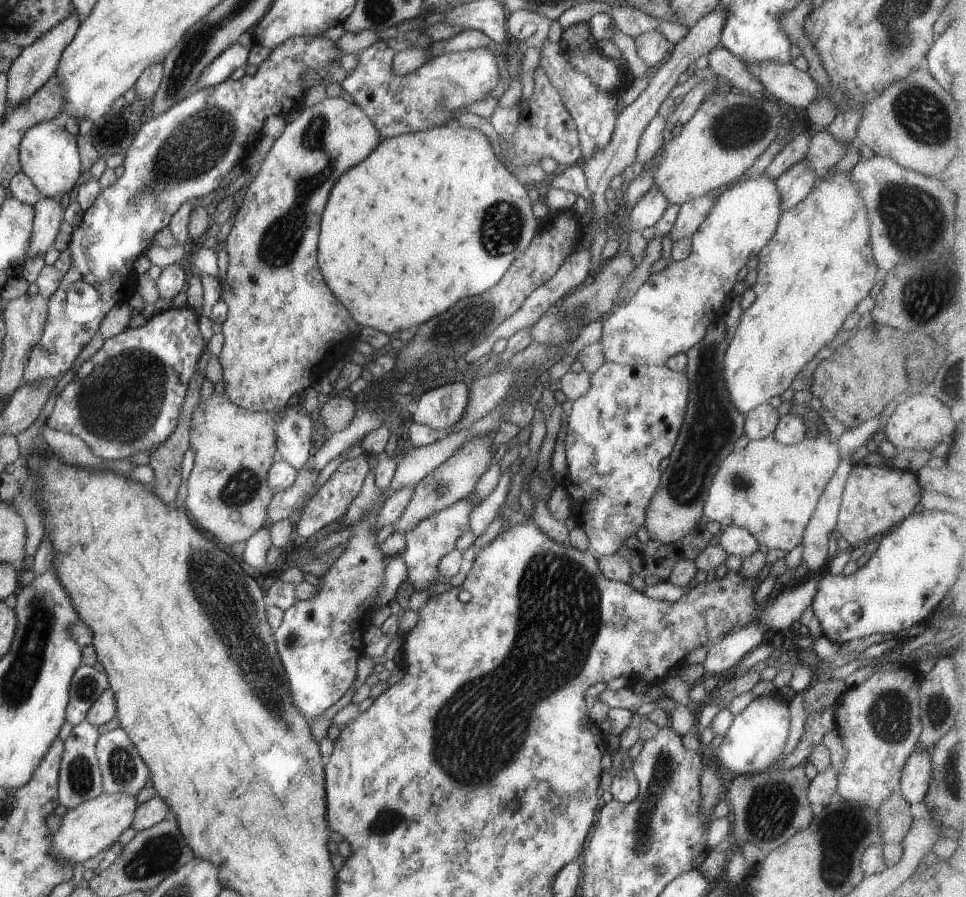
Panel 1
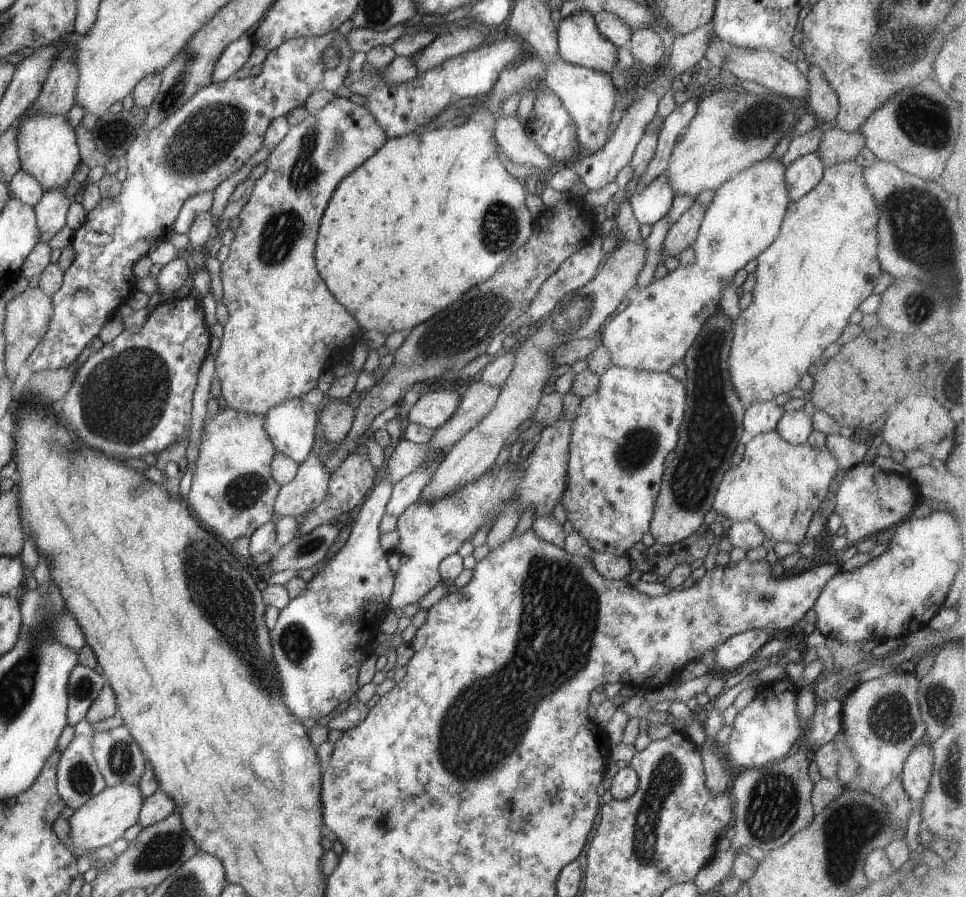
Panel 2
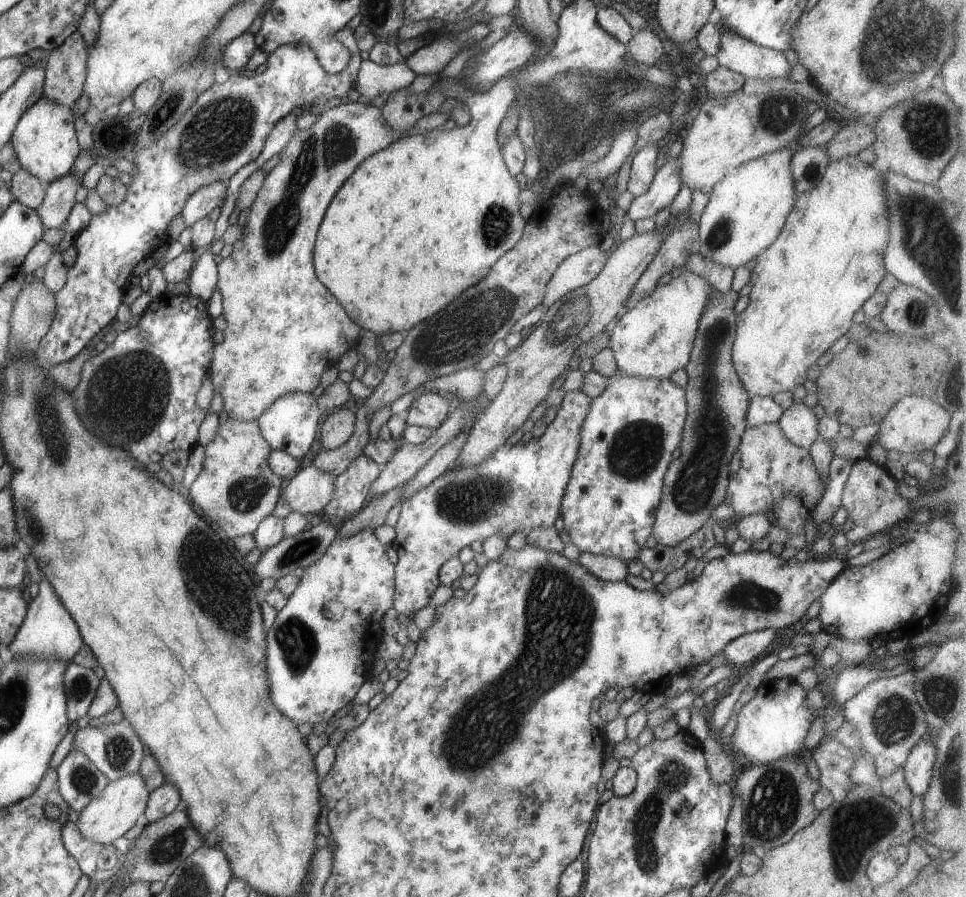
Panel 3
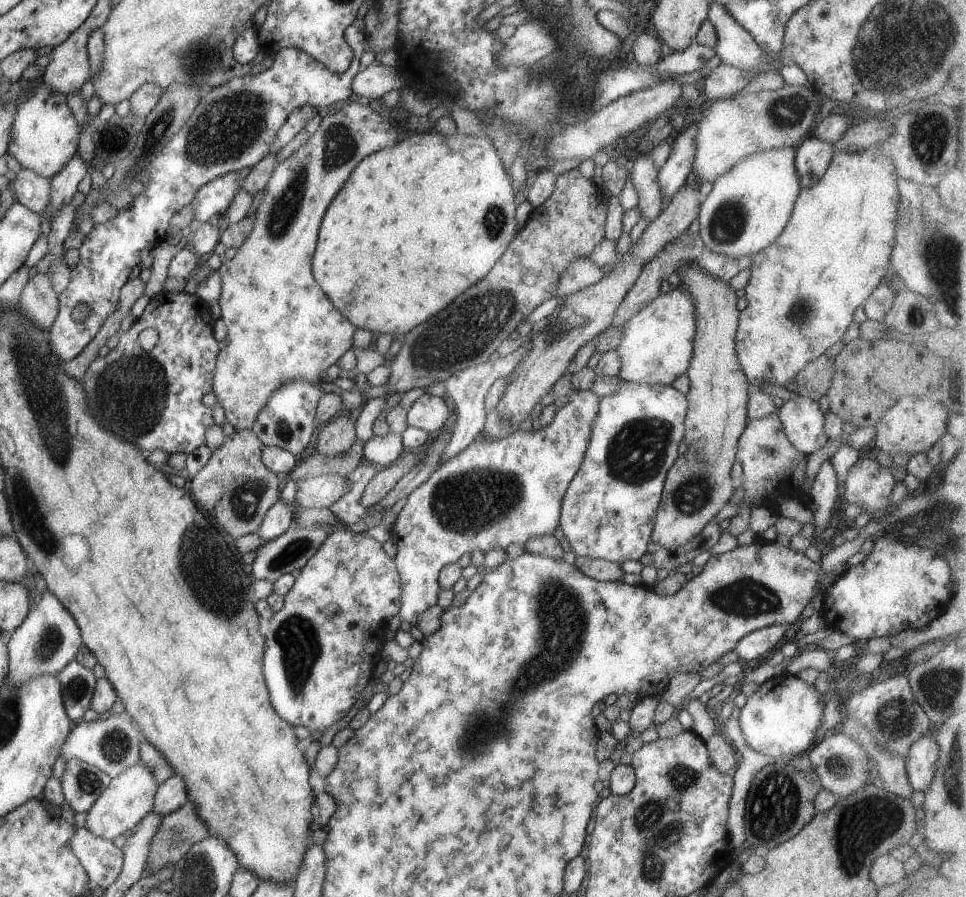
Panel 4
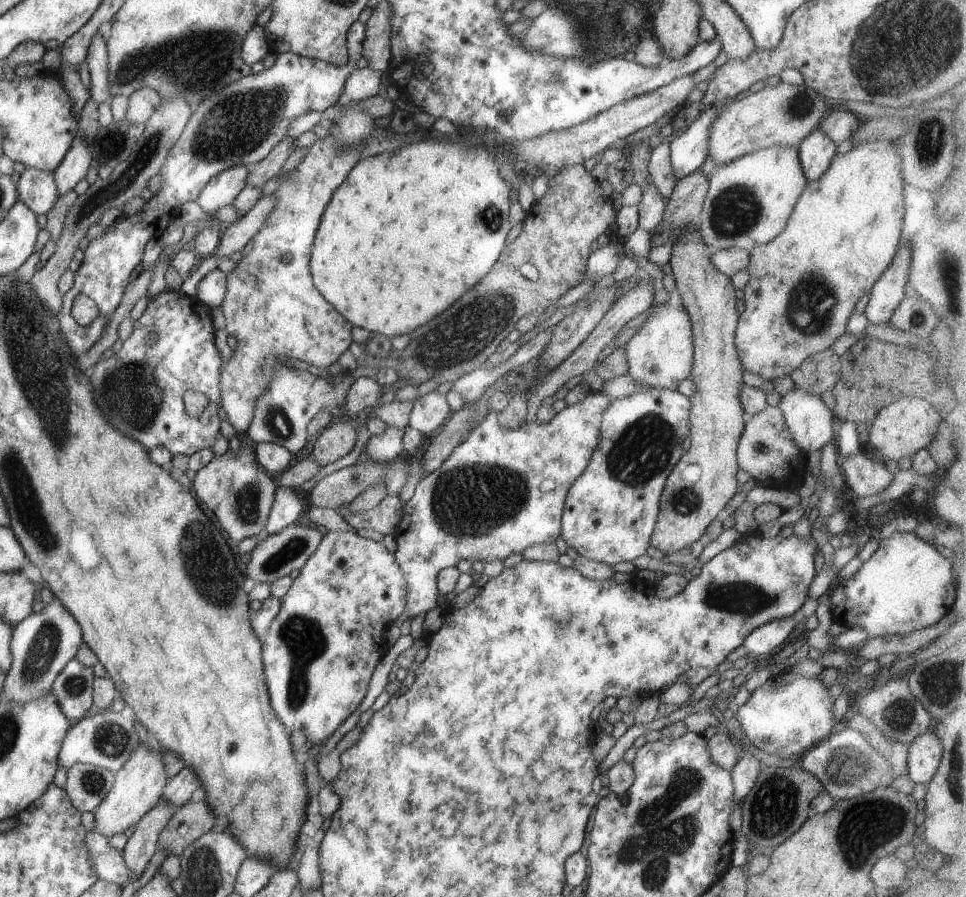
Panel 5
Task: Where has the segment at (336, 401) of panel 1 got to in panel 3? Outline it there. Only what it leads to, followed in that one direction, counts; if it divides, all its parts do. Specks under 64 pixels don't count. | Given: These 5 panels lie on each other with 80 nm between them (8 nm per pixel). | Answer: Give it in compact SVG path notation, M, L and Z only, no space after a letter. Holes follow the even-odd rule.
M346 405L323 416L320 426L320 440L322 440L323 449L336 449L344 442L348 442L354 434L354 428L355 414Z

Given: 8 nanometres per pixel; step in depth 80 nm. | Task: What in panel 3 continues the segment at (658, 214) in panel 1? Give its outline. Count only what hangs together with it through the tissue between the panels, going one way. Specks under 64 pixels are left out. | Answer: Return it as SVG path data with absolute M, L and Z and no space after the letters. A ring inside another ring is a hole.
M675 157L657 170L650 182L650 188L632 200L632 205L627 211L628 218L635 223L653 218L658 212L671 206L682 187L680 160Z

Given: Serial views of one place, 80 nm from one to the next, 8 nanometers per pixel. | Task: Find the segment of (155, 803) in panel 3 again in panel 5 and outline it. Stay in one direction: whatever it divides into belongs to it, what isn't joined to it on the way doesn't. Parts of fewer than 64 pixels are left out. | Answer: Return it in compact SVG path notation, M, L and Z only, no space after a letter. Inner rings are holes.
M186 765L177 776L170 778L162 799L174 808L180 809L184 804L199 796L200 790L200 778L192 767Z

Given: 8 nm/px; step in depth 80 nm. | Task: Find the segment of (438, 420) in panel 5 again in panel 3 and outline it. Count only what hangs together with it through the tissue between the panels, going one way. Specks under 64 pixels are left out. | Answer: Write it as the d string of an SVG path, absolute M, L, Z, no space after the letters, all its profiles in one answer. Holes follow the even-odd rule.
M426 391L414 399L412 406L403 415L407 425L438 429L452 412L455 403L450 397L434 391Z

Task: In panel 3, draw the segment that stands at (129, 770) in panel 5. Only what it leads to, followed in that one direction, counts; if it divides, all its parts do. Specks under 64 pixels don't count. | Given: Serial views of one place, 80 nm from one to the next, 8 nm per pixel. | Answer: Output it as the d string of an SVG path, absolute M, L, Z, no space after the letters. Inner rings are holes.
M139 772L126 774L126 777L120 778L120 780L109 782L97 798L94 798L86 808L78 812L76 828L90 842L113 844L118 838L124 837L124 834L144 814L150 794L149 786L146 786L146 782L144 782L144 778L140 776Z

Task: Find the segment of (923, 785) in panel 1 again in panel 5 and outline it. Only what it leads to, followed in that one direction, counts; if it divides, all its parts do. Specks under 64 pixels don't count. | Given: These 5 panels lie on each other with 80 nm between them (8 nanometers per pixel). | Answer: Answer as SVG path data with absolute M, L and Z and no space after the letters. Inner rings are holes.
M932 730L915 738L908 747L907 774L916 784L927 784L938 770L944 747Z

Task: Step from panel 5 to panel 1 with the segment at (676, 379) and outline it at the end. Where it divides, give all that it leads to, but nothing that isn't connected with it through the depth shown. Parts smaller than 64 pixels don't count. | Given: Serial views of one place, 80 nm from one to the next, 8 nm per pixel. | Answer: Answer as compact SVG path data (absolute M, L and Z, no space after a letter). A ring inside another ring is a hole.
M760 172L760 174L754 174L754 176L748 176L748 178L742 178L742 180L738 180L738 182L731 184L725 192L720 194L720 197L716 200L716 204L714 204L714 208L709 211L709 214L700 226L698 226L698 230L694 232L694 236L690 238L690 255L688 258L682 261L674 261L661 272L652 274L650 280L646 280L646 282L642 284L642 287L638 288L636 294L634 294L627 303L624 305L617 305L608 316L601 320L602 339L600 344L603 347L603 354L607 361L622 364L623 366L644 364L654 365L657 363L666 364L668 358L672 358L674 354L686 353L692 348L692 346L701 342L702 338L706 336L708 328L710 328L712 324L718 324L718 322L723 321L724 316L726 316L724 306L726 306L727 301L730 302L732 297L735 296L733 288L737 283L738 273L748 263L752 256L760 255L762 253L764 246L767 246L770 243L770 240L774 238L774 234L776 234L776 226L778 225L778 220L780 220L780 216L782 216L783 212L782 206L780 206L782 200L780 200L780 194L778 194L774 182L775 180L766 176L766 172Z

